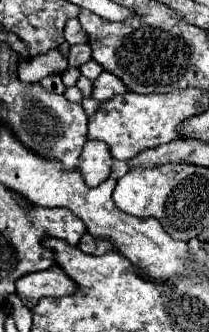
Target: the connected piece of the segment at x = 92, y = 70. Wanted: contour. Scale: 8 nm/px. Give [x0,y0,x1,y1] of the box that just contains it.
[79,59,103,81]

